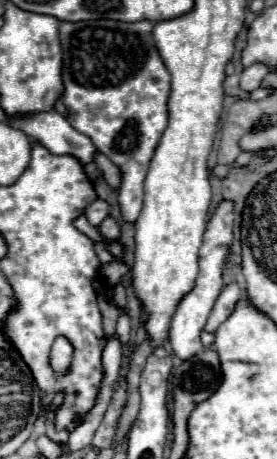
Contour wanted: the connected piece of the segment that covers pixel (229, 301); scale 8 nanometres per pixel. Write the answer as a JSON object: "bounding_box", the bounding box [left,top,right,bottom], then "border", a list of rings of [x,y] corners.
{"bounding_box":[206,284,242,332],"border":[[[228,284],[220,292],[220,296],[218,296],[214,308],[212,308],[212,314],[210,314],[208,324],[206,324],[206,332],[216,332],[216,328],[232,314],[232,310],[234,310],[234,306],[240,298],[242,298],[240,286],[238,284]]]}

